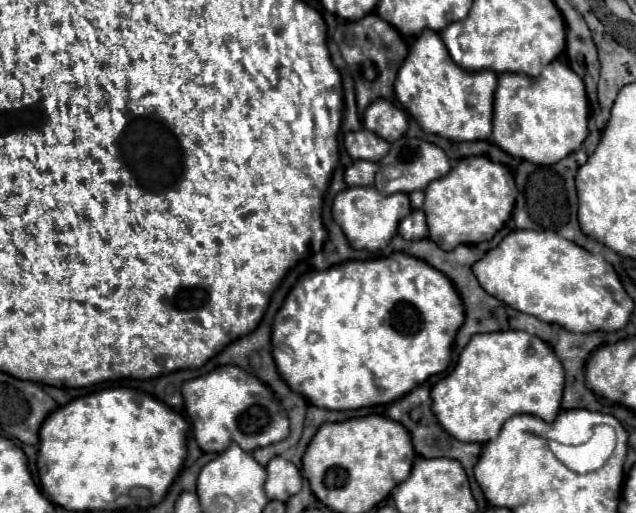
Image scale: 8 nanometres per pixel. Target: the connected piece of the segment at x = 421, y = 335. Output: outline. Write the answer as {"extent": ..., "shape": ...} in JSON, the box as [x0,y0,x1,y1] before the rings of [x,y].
{"extent":[271,252,465,410],"shape":[[[395,252],[389,258],[375,258],[375,260],[363,260],[363,262],[361,260],[347,260],[347,262],[341,262],[337,266],[331,266],[327,270],[309,270],[307,274],[303,274],[297,280],[297,284],[287,294],[287,298],[285,298],[285,302],[283,302],[283,306],[277,312],[275,322],[273,322],[273,336],[271,336],[273,358],[275,358],[279,374],[289,384],[289,388],[299,392],[301,396],[305,396],[315,406],[329,408],[329,410],[357,410],[363,406],[389,404],[393,400],[399,400],[407,392],[411,392],[415,386],[423,384],[429,376],[439,374],[448,368],[451,362],[455,334],[461,328],[463,320],[465,320],[465,306],[463,306],[461,298],[457,296],[453,284],[449,282],[449,278],[445,274],[431,268],[423,260],[407,256],[403,252]]]}

